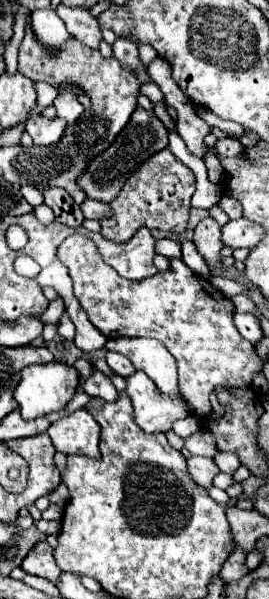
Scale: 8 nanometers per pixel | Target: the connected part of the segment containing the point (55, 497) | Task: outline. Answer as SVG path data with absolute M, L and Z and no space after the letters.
M61 483L51 495L49 495L49 501L51 503L57 503L57 505L67 505L67 501L69 501L69 491L67 491L67 485L65 483Z

